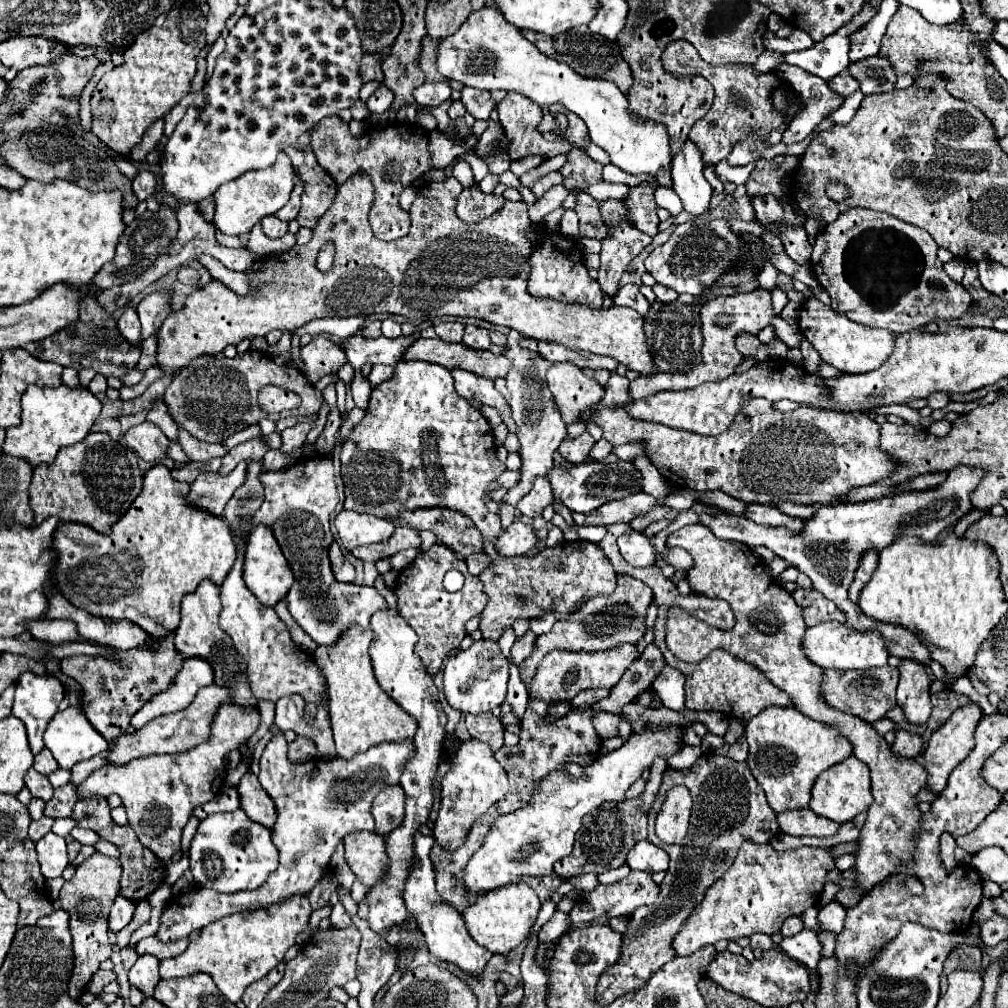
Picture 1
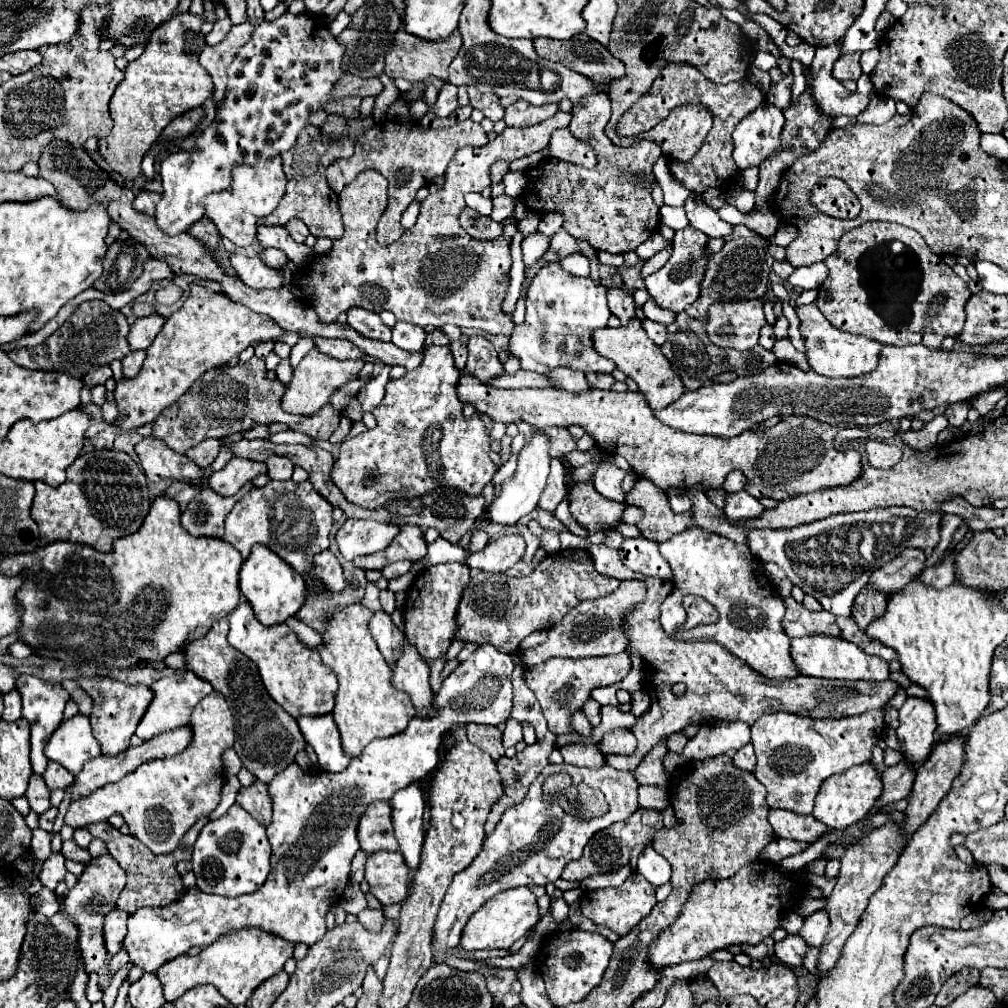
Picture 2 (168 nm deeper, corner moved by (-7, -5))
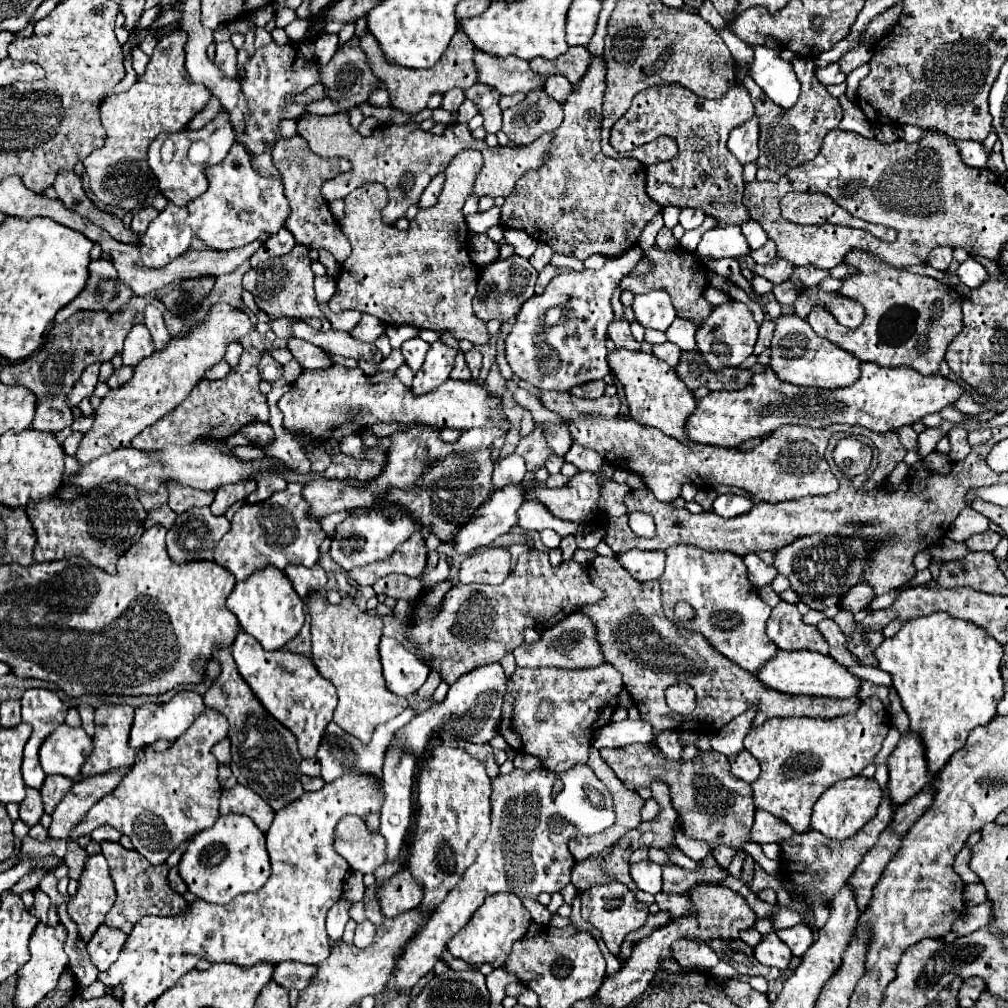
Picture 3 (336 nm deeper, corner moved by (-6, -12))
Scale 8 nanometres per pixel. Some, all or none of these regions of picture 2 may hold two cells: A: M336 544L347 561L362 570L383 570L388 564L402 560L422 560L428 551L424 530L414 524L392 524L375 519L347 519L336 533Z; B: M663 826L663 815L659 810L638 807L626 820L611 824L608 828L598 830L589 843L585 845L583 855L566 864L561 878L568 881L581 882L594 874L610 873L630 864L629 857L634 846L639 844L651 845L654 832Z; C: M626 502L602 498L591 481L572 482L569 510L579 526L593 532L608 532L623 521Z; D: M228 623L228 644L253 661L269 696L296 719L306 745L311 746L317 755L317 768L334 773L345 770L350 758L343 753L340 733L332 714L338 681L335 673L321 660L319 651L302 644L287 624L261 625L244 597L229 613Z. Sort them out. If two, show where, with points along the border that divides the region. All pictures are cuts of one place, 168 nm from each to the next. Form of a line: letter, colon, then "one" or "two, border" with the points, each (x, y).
A: two, border (400, 525), (396, 535), (383, 550), (359, 555), (352, 561)
B: one
C: one
D: two, border (331, 713), (299, 715), (296, 719)

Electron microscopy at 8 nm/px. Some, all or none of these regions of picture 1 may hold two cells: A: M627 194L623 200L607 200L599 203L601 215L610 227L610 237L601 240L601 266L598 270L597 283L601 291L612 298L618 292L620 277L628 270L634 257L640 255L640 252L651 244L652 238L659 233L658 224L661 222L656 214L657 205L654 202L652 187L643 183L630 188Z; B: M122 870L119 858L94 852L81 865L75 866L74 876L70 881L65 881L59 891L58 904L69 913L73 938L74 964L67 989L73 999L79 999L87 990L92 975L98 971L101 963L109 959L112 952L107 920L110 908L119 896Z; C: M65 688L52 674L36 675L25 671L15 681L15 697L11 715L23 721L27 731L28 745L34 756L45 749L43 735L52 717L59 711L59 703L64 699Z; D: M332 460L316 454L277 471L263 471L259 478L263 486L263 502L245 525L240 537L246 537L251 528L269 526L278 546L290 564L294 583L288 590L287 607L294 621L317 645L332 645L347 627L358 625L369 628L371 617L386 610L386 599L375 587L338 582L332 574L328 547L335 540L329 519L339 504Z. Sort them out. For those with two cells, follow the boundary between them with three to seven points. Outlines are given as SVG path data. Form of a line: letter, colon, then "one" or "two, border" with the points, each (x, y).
A: two, border (623, 200), (626, 219), (651, 238)
B: one
C: one
D: one

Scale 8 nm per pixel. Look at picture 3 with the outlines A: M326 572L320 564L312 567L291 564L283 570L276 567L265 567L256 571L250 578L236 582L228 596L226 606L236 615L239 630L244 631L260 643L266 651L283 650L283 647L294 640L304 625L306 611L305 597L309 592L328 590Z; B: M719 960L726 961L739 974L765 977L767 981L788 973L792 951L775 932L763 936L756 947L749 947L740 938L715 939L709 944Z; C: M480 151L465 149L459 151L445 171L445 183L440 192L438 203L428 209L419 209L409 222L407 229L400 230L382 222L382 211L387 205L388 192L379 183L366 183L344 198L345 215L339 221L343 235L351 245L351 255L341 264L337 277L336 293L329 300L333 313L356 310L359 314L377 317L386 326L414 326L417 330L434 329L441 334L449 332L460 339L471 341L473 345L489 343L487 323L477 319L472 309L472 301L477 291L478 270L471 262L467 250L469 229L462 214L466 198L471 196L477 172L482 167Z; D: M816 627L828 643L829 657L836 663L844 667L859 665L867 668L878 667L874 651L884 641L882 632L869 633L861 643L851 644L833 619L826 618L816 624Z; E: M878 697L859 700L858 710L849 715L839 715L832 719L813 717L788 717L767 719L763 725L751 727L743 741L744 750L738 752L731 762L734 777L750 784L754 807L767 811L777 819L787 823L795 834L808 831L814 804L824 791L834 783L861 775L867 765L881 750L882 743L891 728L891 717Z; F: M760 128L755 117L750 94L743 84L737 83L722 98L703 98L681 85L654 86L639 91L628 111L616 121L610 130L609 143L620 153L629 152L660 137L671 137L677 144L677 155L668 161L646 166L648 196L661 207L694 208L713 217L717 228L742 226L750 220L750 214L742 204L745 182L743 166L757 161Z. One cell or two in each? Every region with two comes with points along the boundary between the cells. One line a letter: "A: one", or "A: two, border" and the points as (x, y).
A: two, border (283, 570), (282, 572), (290, 581), (292, 589), (304, 600)
B: two, border (753, 948), (753, 955), (758, 960), (765, 965), (776, 967), (783, 973)
C: one
D: two, border (849, 642), (846, 648), (860, 664)
E: two, border (744, 750), (747, 750), (760, 766), (759, 775), (750, 784)
F: two, border (754, 117), (752, 116), (738, 124), (728, 134), (726, 139), (727, 148), (743, 165)

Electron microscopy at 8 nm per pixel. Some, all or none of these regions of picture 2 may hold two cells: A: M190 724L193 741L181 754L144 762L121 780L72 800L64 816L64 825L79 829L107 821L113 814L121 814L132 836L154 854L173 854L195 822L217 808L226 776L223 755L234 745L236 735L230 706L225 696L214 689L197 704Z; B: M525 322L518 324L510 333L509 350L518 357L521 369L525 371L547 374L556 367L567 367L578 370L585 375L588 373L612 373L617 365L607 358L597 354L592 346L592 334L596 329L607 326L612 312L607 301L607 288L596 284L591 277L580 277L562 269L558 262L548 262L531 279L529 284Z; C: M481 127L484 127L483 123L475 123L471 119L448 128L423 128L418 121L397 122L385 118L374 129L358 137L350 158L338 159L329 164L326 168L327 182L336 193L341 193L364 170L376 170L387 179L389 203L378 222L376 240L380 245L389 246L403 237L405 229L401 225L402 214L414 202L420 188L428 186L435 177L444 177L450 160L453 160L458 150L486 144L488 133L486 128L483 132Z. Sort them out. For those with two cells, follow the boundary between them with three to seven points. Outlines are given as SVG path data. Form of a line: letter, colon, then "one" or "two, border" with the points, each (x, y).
A: one
B: one
C: one

